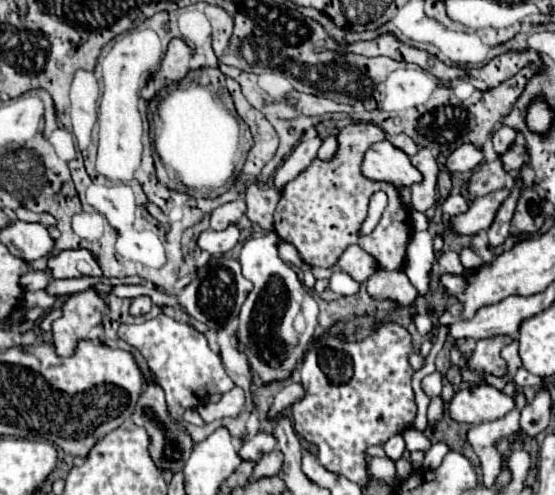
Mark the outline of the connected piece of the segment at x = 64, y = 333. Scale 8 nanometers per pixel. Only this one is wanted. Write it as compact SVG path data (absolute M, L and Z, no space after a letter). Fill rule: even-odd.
M94 288L70 294L64 300L62 318L52 324L54 350L58 356L72 356L80 340L88 340L90 330L98 326L108 306L102 302Z

